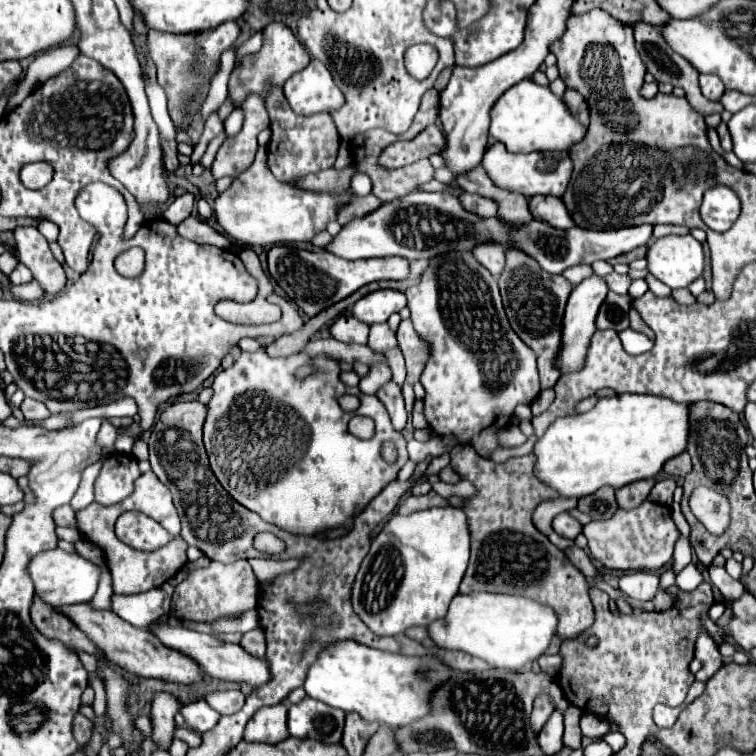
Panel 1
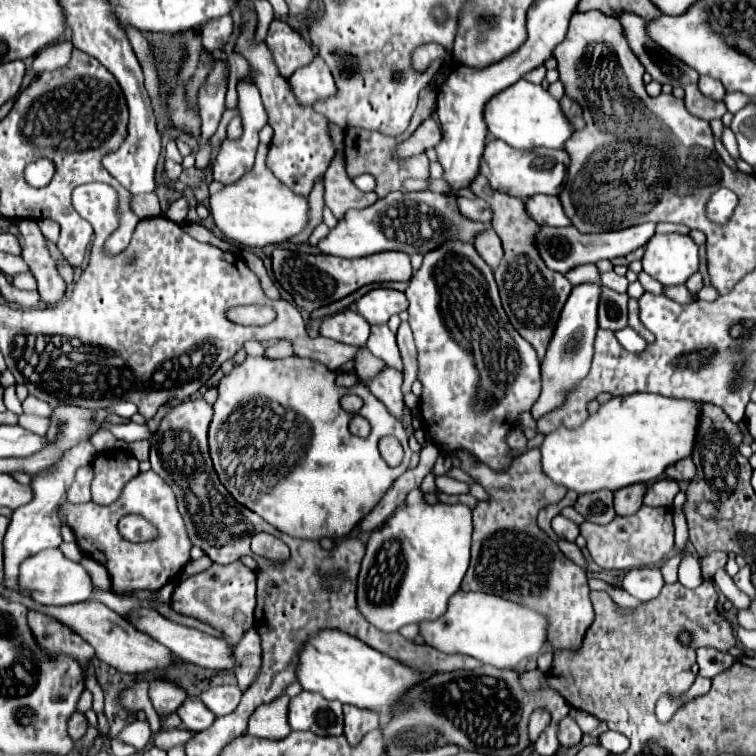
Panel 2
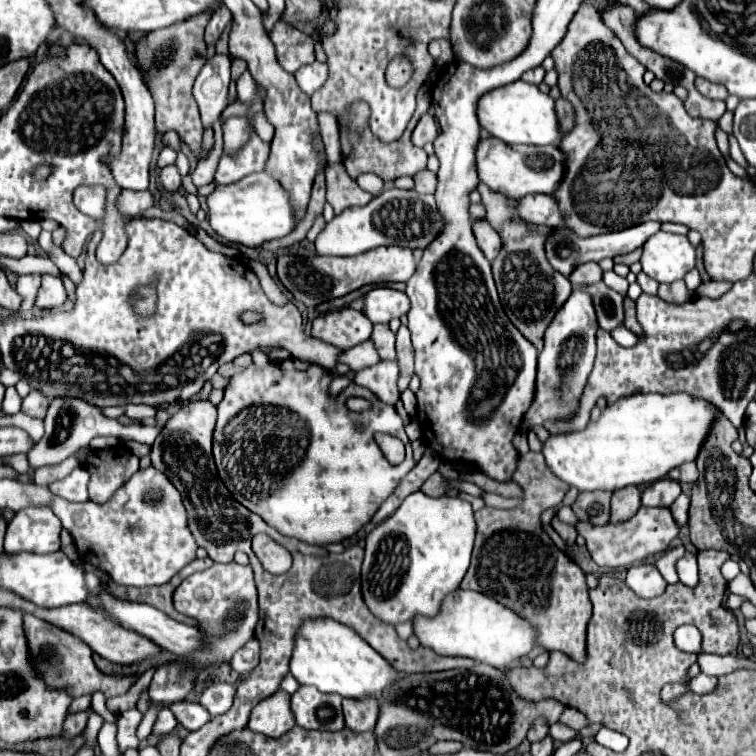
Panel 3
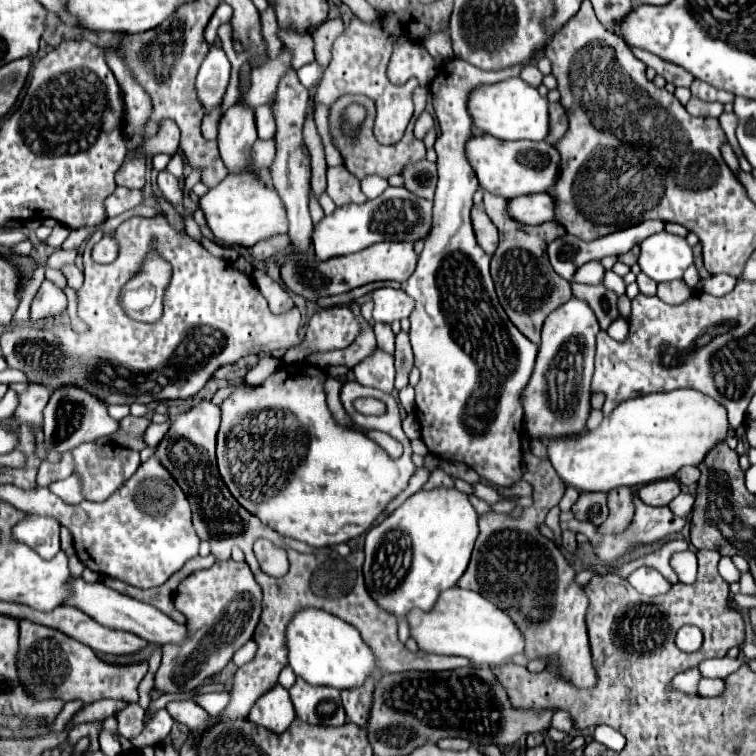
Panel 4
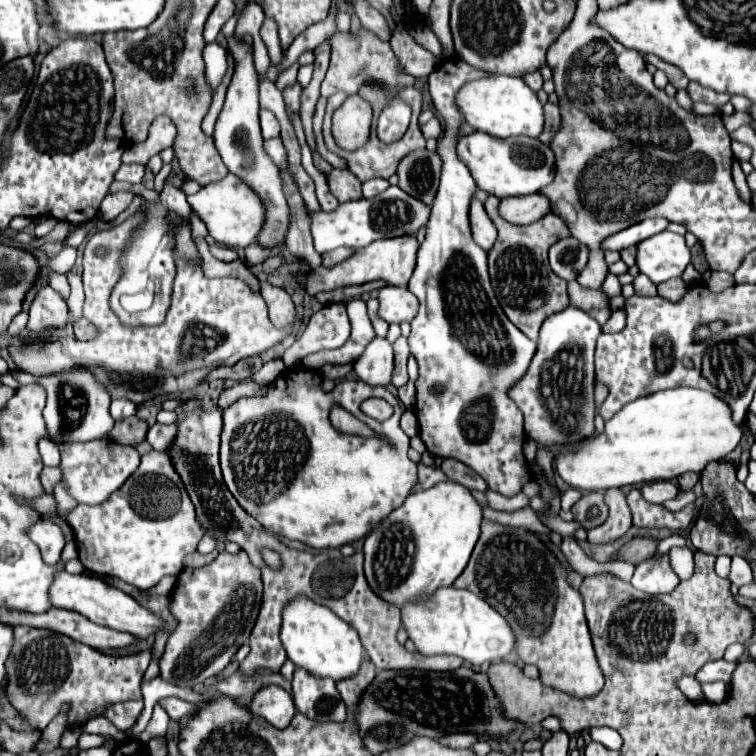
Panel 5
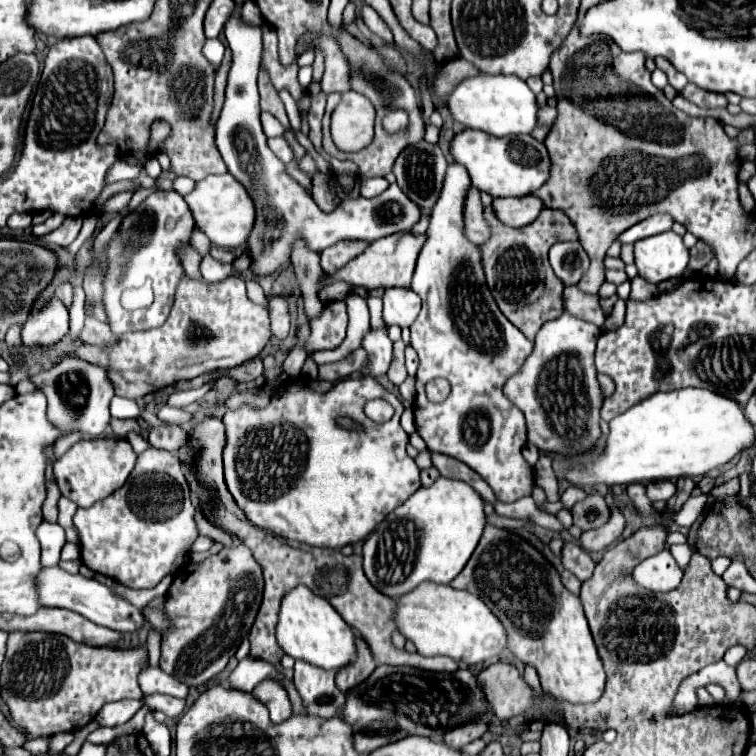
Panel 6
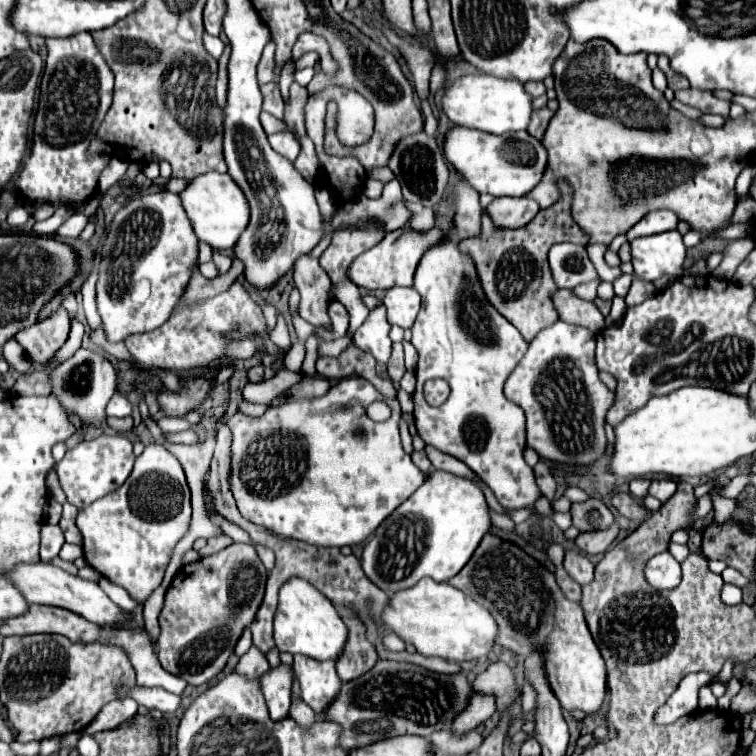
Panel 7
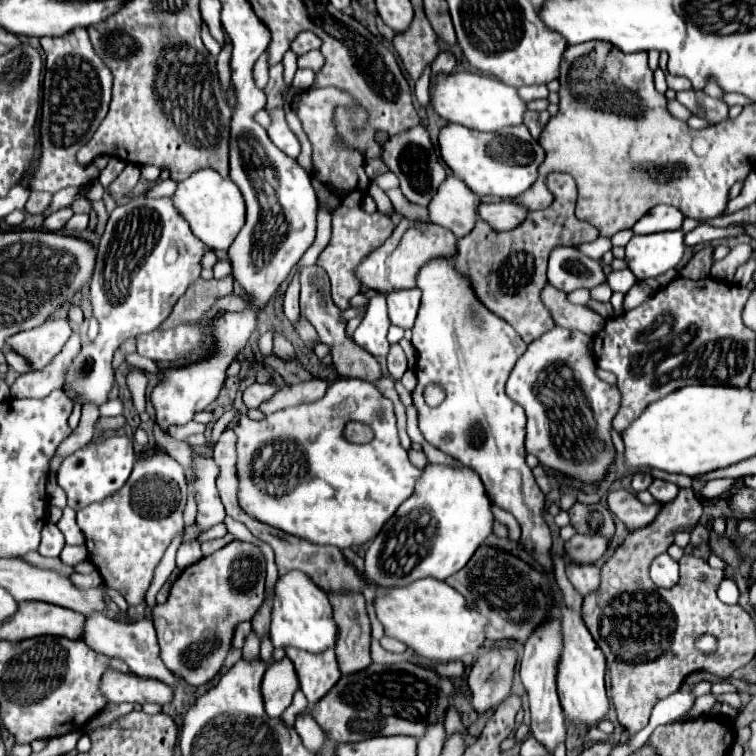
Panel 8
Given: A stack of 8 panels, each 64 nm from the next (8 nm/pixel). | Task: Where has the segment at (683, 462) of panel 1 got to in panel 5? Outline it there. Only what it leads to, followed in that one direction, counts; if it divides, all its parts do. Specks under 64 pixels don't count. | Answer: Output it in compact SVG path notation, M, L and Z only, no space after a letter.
M684 472L682 476L678 476L680 490L690 490L690 488L694 488L694 484L698 482L698 478L700 478L698 472Z

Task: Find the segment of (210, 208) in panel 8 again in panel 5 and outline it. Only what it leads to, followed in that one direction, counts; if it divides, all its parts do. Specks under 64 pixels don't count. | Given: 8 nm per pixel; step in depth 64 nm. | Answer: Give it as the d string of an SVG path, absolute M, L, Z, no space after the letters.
M228 174L224 180L216 184L204 186L198 194L188 196L188 202L192 210L204 220L210 236L220 244L232 248L246 248L258 240L258 234L264 228L266 204L262 204L262 198L234 174Z

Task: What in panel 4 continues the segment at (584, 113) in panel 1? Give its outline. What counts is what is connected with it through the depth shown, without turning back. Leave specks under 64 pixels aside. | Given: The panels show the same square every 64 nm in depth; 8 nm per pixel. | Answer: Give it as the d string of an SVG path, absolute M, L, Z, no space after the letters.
M554 102L550 104L550 134L546 138L546 142L550 144L556 144L568 130L568 116L566 116L566 110L560 102Z

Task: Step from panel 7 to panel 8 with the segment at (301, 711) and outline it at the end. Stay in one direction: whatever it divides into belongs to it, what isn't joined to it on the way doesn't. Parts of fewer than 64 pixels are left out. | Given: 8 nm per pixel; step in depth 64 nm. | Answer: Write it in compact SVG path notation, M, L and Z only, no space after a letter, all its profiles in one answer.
M304 708L298 716L296 716L296 732L302 736L302 740L306 742L306 746L310 750L318 750L324 742L324 734L322 734L322 728L316 724L316 720L312 718L312 712L310 708Z

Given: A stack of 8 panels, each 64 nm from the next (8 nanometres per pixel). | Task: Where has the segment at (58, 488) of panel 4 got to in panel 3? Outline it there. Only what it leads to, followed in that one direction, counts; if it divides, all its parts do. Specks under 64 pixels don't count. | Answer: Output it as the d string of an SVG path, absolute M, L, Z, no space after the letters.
M76 466L76 468L72 470L72 474L66 476L66 480L54 482L50 488L52 488L54 492L58 492L58 496L66 498L68 502L86 502L86 500L89 500L89 480L90 474L88 474L82 466Z

